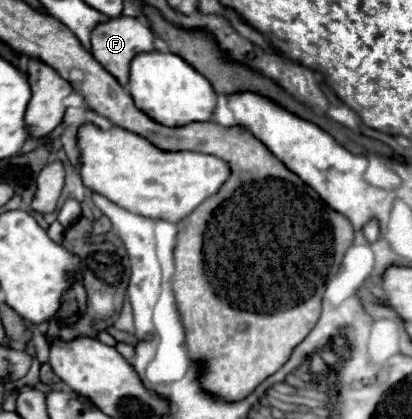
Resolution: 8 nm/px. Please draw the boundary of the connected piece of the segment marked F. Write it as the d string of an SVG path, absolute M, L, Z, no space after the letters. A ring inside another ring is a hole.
M120 16L114 20L108 20L104 24L98 24L96 30L92 32L92 56L122 84L128 84L128 72L130 72L130 62L136 54L142 52L152 52L156 50L154 46L154 36L148 24L144 24L144 20L140 18L128 18L128 16Z

